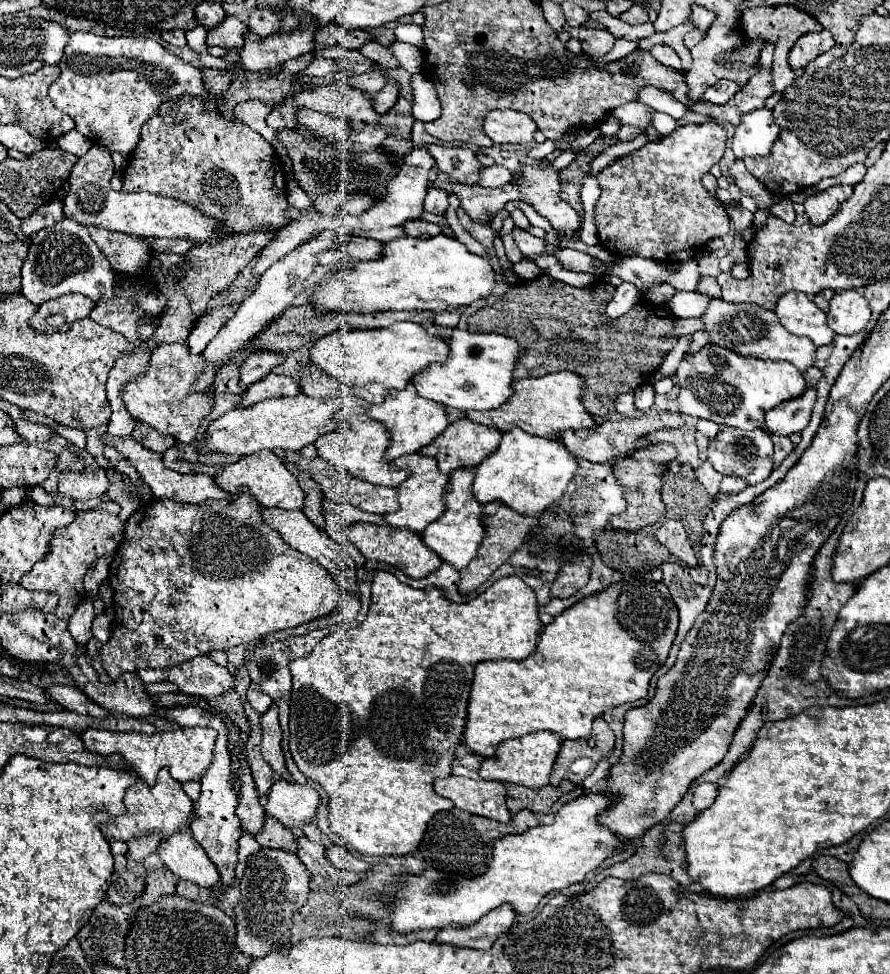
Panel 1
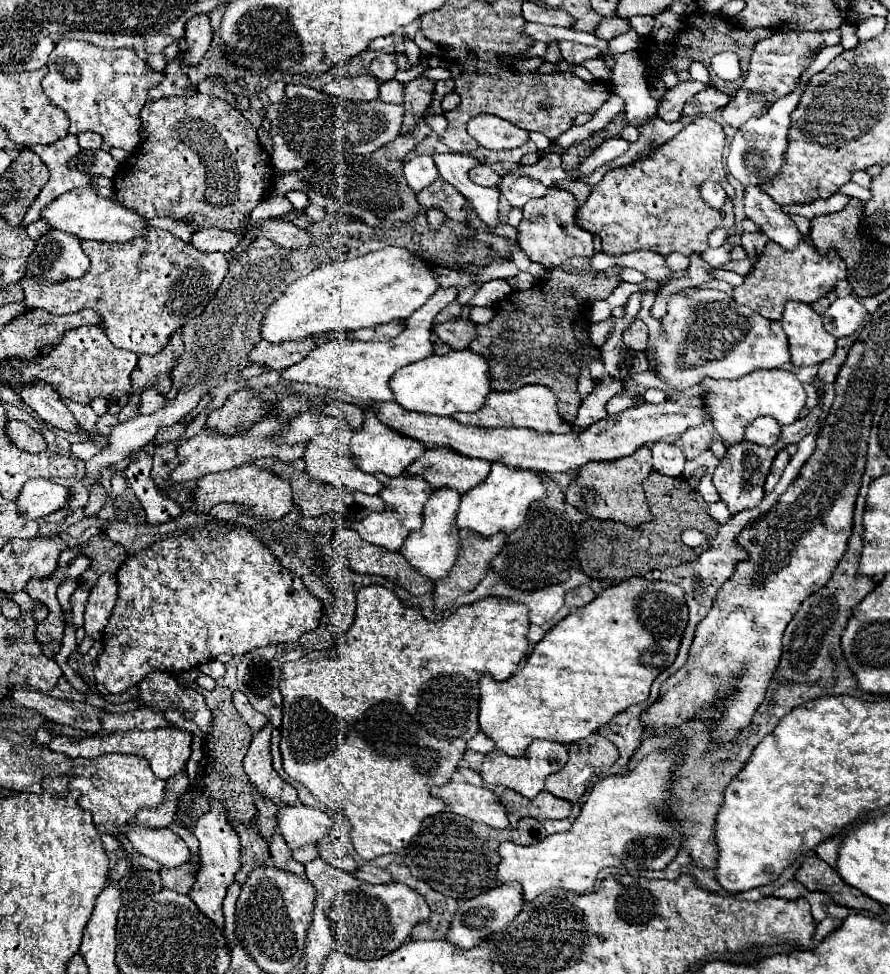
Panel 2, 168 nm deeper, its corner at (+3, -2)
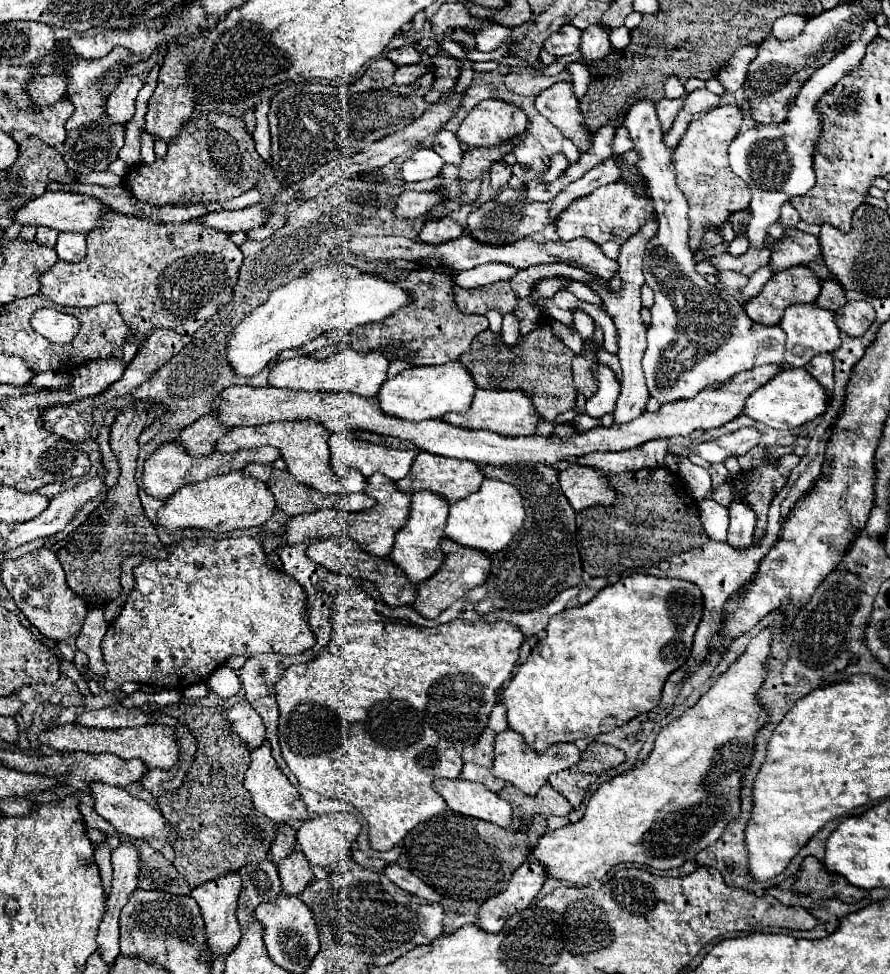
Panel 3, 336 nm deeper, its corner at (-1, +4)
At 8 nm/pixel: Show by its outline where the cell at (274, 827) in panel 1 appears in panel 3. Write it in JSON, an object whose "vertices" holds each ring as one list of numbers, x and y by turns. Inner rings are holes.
{"vertices":[[298,850,290,852,290,856,278,864,278,874,282,880,282,888,288,894,302,894,302,890,314,878,308,860]]}

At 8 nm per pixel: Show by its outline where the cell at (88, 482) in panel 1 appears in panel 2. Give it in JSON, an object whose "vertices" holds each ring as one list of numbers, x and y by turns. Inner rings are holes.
{"vertices":[[42,478,28,480,16,498,18,512,28,520,44,518,60,510,66,502,68,502,68,490]]}

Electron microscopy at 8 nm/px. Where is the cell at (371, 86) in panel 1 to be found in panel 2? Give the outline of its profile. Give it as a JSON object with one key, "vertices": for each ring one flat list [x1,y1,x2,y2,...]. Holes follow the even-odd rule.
{"vertices":[[382,54,382,56,374,58,370,64,370,74,382,82,392,80,396,70,398,70,398,66,396,66,396,58,392,54]]}

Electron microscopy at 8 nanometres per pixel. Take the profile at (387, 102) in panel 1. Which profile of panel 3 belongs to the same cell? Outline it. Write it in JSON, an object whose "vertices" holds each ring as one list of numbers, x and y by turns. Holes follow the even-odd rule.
{"vertices":[[424,62,414,64,414,66,400,66,400,68,394,72,394,84,396,84,396,86,408,86,408,84,412,84,416,78,420,78,422,74,426,74,428,70,432,72,434,66,430,68,430,66,426,66]]}

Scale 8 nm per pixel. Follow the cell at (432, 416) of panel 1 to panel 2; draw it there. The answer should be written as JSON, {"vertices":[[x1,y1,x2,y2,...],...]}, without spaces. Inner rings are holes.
{"vertices":[[372,410,364,412,364,426,354,432,352,442,348,444,348,454,352,456,356,468,360,468,362,472,368,472,368,474,384,472,392,478,402,476,404,470,408,468,408,464,414,462,420,454,424,454,424,450,426,448,420,442,410,440,406,436,400,436,398,432,394,432,386,424,382,424]]}

